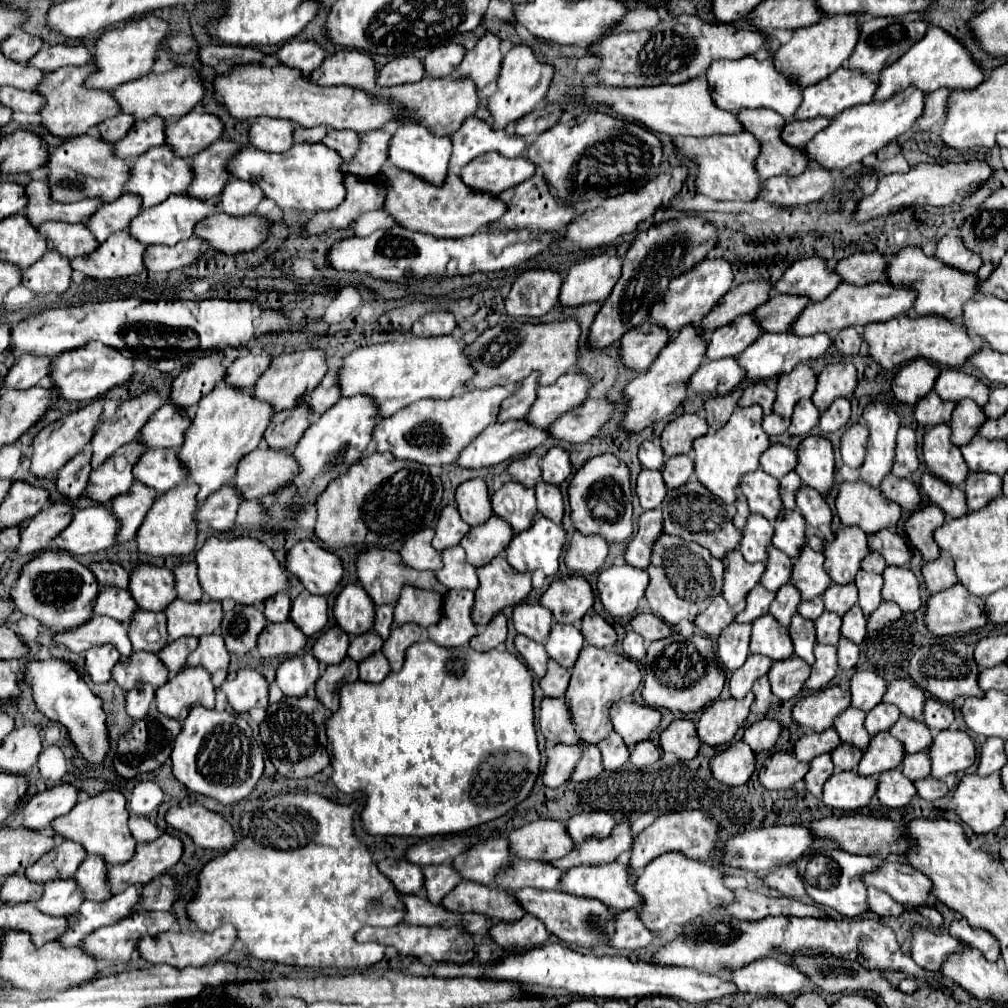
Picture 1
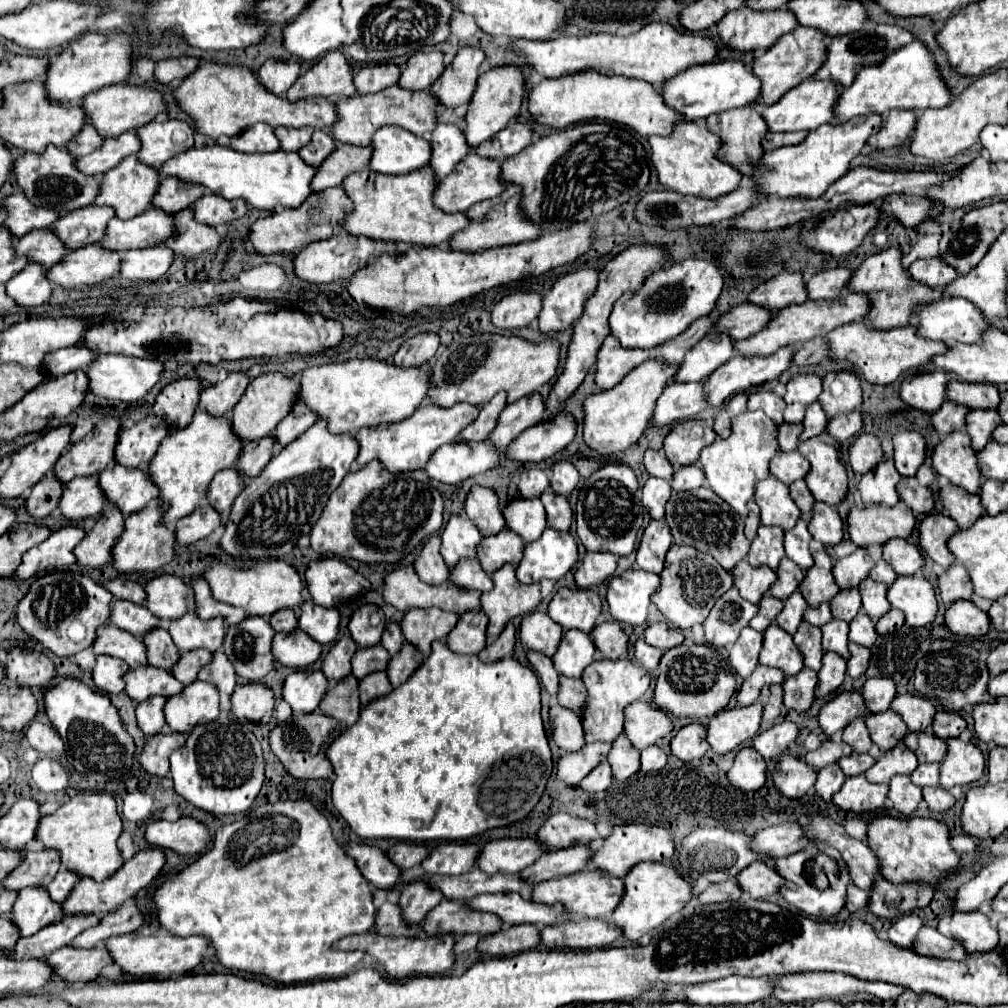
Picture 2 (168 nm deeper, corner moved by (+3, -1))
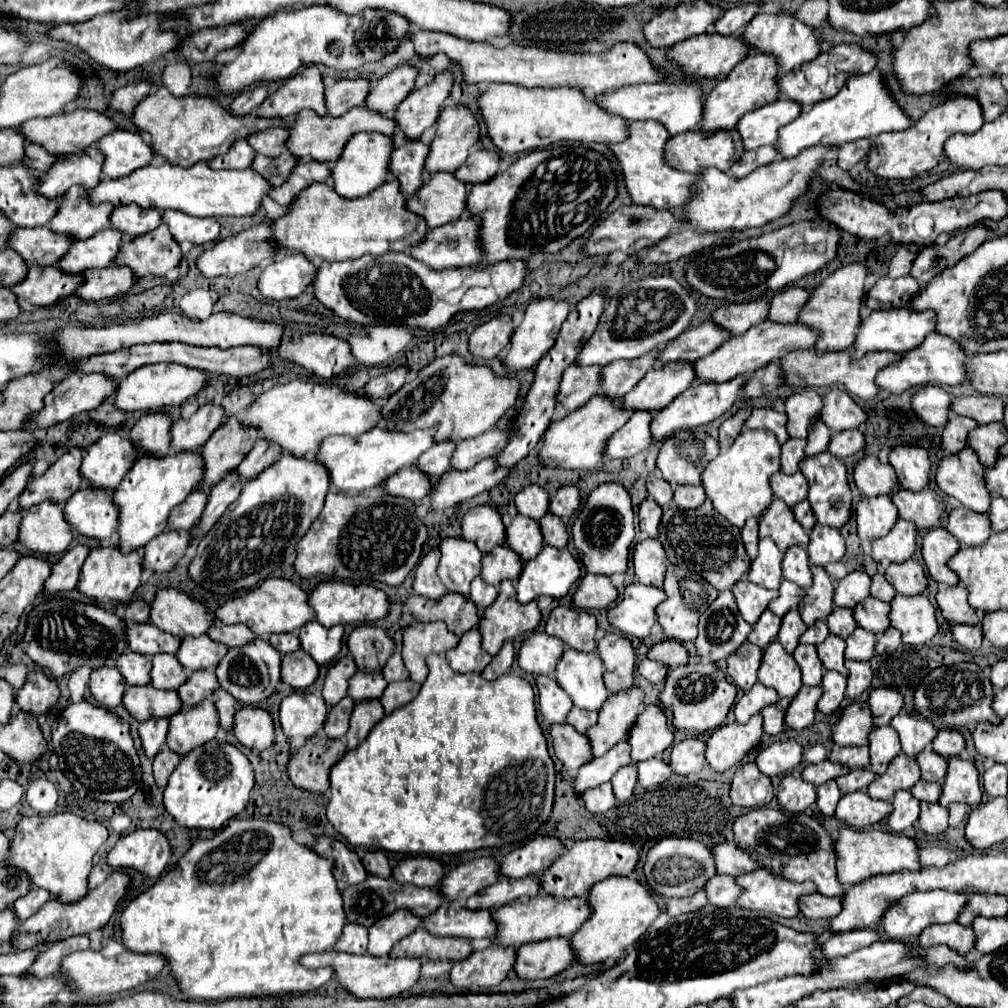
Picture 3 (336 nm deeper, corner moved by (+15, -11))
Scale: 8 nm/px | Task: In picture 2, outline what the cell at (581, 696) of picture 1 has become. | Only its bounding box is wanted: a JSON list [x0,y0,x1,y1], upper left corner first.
[583,660,651,742]

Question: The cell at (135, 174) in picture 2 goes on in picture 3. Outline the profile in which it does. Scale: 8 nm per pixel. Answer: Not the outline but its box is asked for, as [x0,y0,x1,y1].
[49,186,115,240]

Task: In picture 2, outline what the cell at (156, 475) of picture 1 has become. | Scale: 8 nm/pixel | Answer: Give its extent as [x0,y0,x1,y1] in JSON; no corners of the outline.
[99,464,159,516]

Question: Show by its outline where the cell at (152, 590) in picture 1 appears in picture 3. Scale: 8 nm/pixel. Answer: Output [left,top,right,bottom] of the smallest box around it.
[149,588,215,636]

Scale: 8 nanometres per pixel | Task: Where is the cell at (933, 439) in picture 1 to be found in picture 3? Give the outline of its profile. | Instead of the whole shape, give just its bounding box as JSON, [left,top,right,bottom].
[935,446,989,512]

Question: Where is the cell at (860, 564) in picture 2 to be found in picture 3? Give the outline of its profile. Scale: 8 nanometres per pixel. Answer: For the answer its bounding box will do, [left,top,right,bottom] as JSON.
[833,570,871,608]

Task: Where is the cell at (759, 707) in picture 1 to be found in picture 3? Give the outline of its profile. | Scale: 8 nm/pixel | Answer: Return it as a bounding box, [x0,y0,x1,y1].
[761,698,789,736]

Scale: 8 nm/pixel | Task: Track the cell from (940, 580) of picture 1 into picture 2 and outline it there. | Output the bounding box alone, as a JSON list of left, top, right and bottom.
[937,562,973,606]

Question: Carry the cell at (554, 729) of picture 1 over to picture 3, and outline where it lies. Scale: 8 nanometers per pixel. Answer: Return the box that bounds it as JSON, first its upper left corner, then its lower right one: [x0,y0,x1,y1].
[549,724,593,770]

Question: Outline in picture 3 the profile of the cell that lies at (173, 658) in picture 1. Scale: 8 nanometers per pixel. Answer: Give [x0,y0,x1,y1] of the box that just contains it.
[177,670,219,708]

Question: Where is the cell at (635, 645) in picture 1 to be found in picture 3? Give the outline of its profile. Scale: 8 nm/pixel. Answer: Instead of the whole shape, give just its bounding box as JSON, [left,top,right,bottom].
[637,658,667,688]

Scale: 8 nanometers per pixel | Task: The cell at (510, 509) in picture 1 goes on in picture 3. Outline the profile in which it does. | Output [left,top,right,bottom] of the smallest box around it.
[505,514,543,560]

